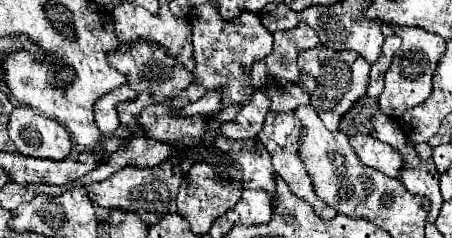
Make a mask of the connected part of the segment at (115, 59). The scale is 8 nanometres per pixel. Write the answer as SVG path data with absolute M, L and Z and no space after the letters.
M139 40L139 44L135 44L135 48L123 48L123 44L119 44L119 48L115 52L109 54L109 64L115 66L121 74L125 74L127 84L137 92L137 98L131 102L123 102L119 104L117 112L119 112L119 120L121 126L129 132L135 132L135 128L139 128L139 112L157 102L161 104L163 100L167 100L167 96L171 96L171 92L183 92L183 88L187 88L187 84L191 84L191 72L187 68L183 68L183 64L179 64L179 60L171 60L171 56L167 56L163 52L163 48L159 48L157 44L151 44L149 40Z

